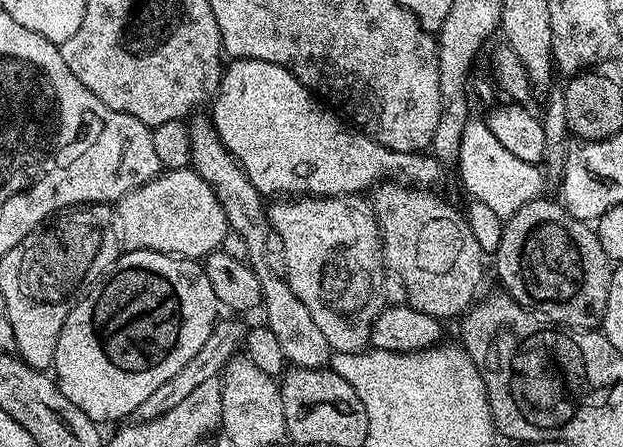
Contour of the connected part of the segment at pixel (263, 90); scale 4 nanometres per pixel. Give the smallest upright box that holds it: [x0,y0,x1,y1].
[210,59,440,198]

